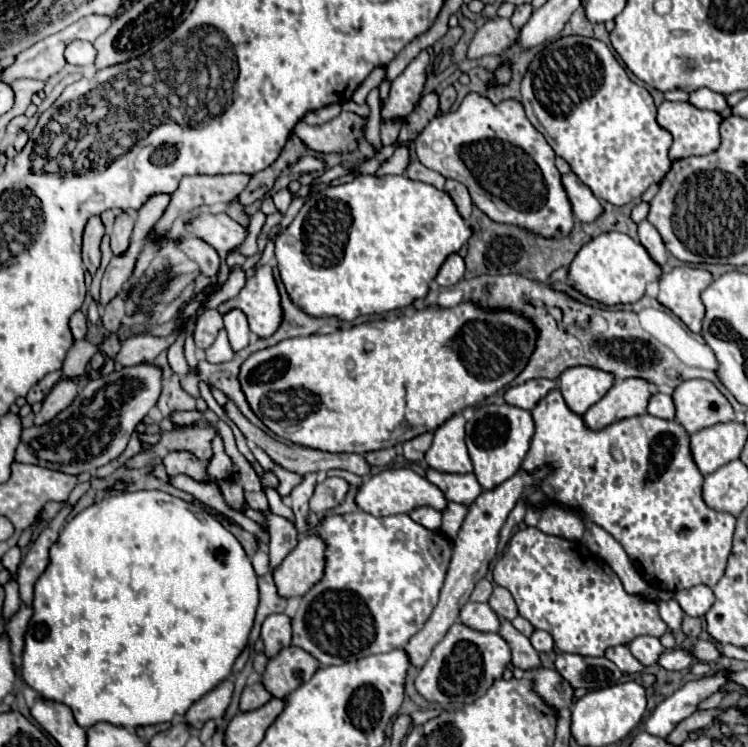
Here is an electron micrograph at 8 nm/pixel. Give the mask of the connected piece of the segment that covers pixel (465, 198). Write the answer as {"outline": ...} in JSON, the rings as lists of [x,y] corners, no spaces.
{"outline":[[[446,179],[446,187],[444,187],[444,189],[446,189],[446,191],[450,193],[450,197],[454,199],[460,215],[462,215],[464,219],[468,219],[468,215],[470,215],[470,211],[472,211],[472,199],[470,199],[468,189],[466,189],[460,181],[456,181],[456,179]]]}

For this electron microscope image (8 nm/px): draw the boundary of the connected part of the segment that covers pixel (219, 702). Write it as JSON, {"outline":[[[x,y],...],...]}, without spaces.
{"outline":[[[230,679],[222,681],[216,689],[212,689],[208,695],[204,695],[200,701],[196,701],[188,713],[186,713],[186,721],[200,729],[206,721],[210,719],[222,719],[228,705],[230,705],[230,699],[232,699],[232,691],[234,691],[234,683]]]}

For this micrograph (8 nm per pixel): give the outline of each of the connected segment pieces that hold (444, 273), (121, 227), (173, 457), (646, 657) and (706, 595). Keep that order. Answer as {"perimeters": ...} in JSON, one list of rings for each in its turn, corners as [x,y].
{"perimeters":[[[[454,253],[454,255],[450,255],[450,257],[444,261],[444,265],[440,267],[440,271],[438,271],[438,275],[436,275],[436,283],[438,283],[440,287],[452,287],[452,285],[460,283],[460,279],[464,277],[464,271],[466,271],[464,259],[462,259],[458,253]]],[[[118,213],[116,223],[114,223],[114,231],[110,235],[112,253],[124,255],[130,247],[130,239],[132,239],[132,217],[130,217],[130,213]]],[[[172,451],[172,453],[166,455],[166,459],[164,459],[162,463],[164,463],[166,473],[168,473],[170,477],[174,477],[174,475],[178,475],[178,473],[184,473],[184,475],[192,477],[192,479],[198,481],[198,483],[208,483],[208,481],[210,481],[208,471],[206,471],[210,459],[202,461],[202,459],[198,459],[198,457],[196,457],[194,453],[190,453],[190,451]]],[[[640,635],[636,637],[628,649],[632,651],[632,655],[642,663],[642,665],[654,665],[658,655],[664,651],[664,647],[660,645],[660,641],[656,637],[650,635]]],[[[696,585],[696,587],[690,587],[690,589],[676,591],[674,599],[678,601],[678,605],[682,607],[682,611],[688,617],[704,617],[706,611],[714,603],[714,593],[712,593],[710,587]]]]}

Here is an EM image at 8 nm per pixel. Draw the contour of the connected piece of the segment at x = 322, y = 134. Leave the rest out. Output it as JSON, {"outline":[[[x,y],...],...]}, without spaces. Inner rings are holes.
{"outline":[[[342,111],[336,119],[320,125],[310,127],[304,121],[296,125],[294,135],[298,135],[308,149],[318,153],[334,153],[334,151],[352,151],[356,141],[362,137],[364,119],[356,113]]]}

